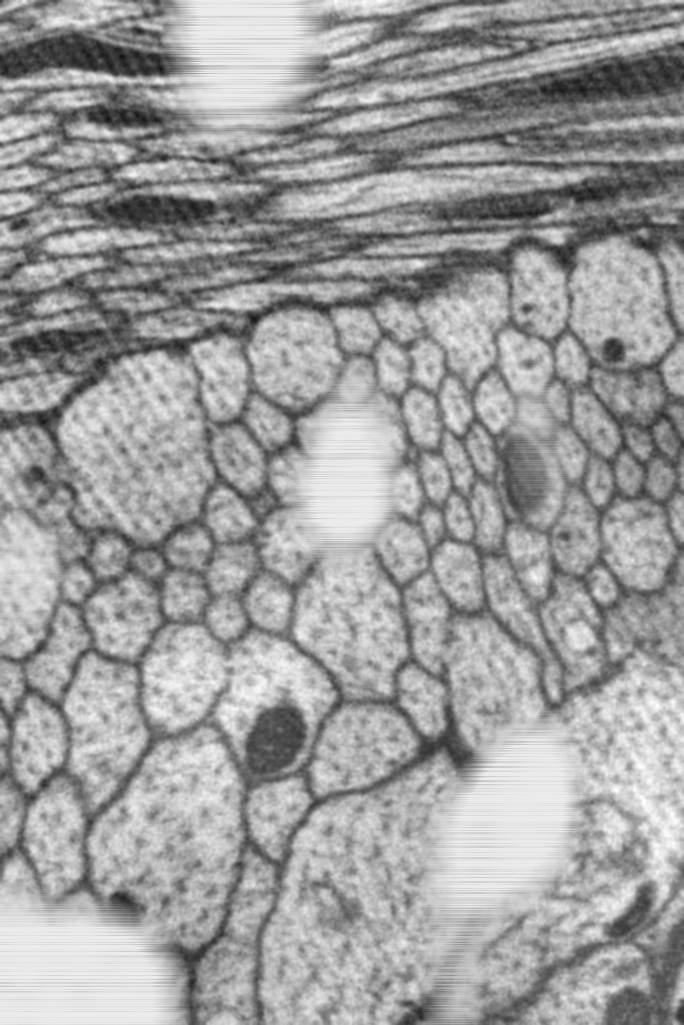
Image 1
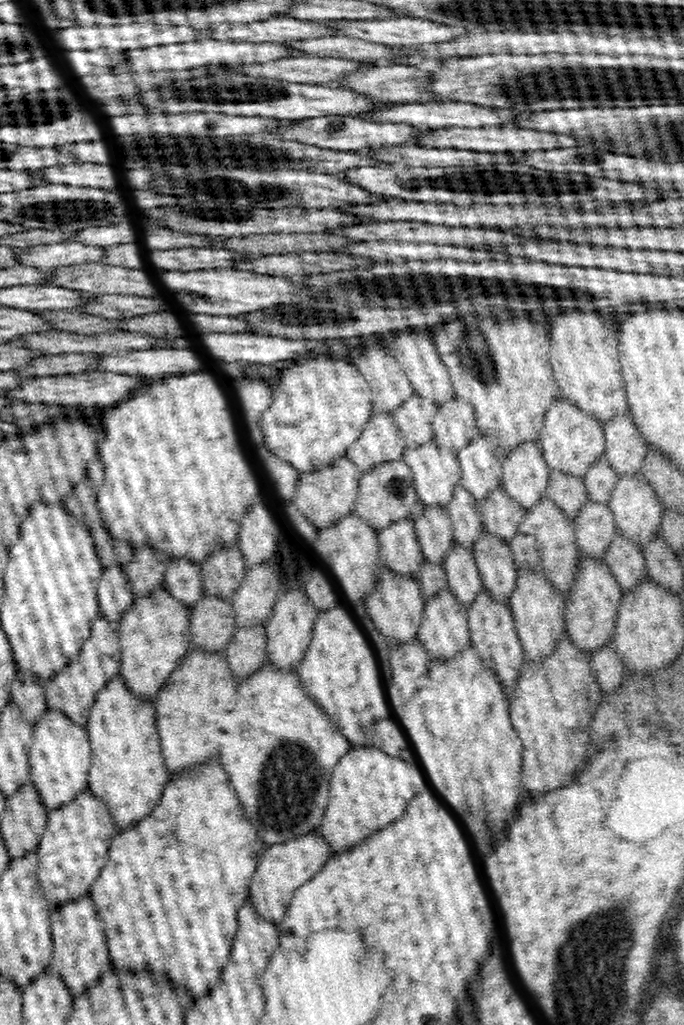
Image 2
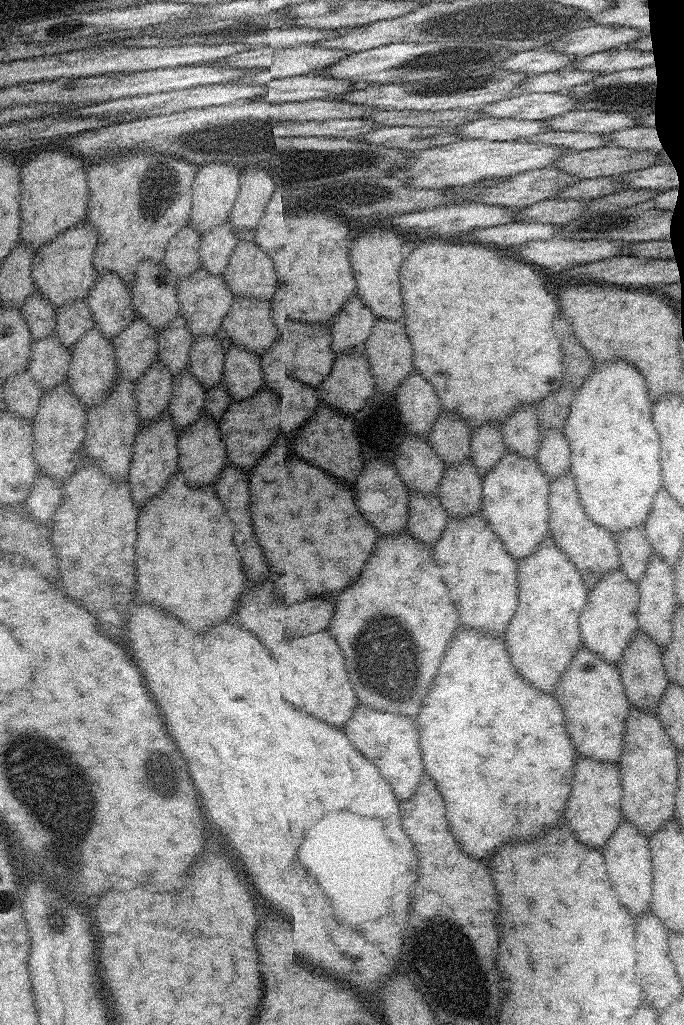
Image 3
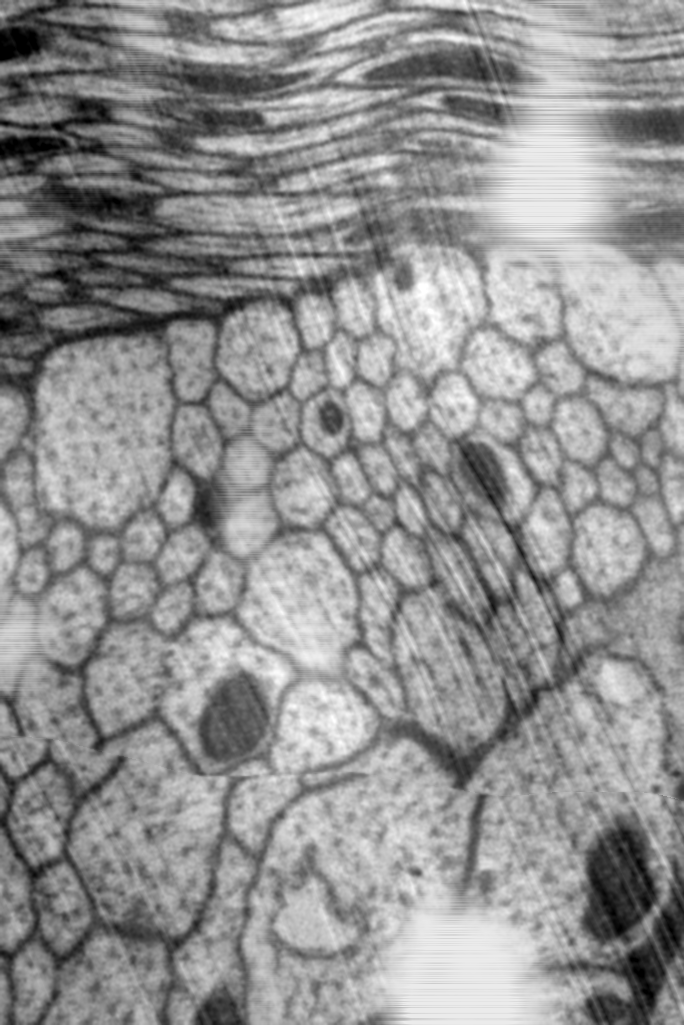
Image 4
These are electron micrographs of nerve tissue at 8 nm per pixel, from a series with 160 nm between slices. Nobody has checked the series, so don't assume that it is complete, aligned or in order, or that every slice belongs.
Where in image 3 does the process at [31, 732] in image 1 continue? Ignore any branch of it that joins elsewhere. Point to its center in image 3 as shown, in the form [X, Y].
[607, 621]

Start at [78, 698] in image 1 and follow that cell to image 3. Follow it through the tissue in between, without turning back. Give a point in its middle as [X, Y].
[541, 636]

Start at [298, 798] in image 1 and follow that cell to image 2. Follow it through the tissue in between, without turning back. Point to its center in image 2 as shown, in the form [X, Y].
[284, 868]

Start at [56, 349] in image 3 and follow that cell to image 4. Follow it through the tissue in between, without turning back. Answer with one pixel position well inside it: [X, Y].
[541, 452]

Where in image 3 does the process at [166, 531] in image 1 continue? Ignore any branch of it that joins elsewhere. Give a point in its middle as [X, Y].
[479, 325]

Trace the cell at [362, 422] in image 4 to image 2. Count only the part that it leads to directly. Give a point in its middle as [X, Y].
[436, 473]

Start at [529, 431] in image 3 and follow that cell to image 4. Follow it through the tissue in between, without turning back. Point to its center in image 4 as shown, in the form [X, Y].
[66, 546]

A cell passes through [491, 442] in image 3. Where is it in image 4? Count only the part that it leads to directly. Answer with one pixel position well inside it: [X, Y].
[105, 549]

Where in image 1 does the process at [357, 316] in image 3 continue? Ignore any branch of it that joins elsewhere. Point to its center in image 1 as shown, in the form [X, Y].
[273, 427]

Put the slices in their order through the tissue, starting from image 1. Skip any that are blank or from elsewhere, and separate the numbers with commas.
1, 4, 2, 3

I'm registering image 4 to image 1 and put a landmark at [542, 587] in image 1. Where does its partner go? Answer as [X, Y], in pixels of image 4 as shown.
[508, 613]

